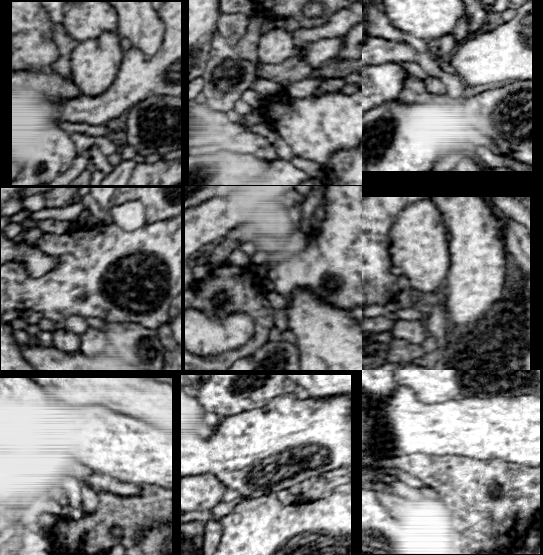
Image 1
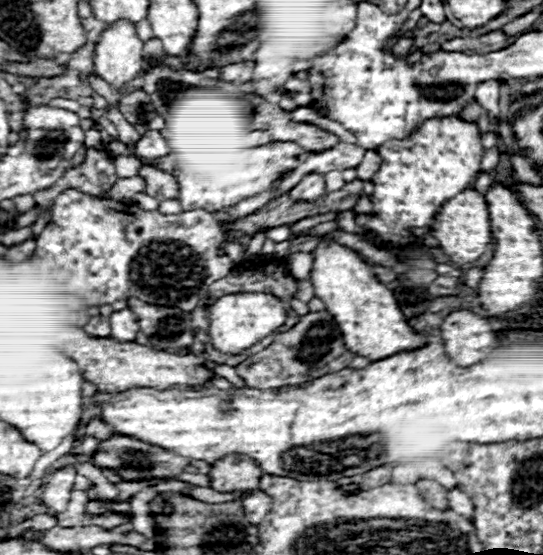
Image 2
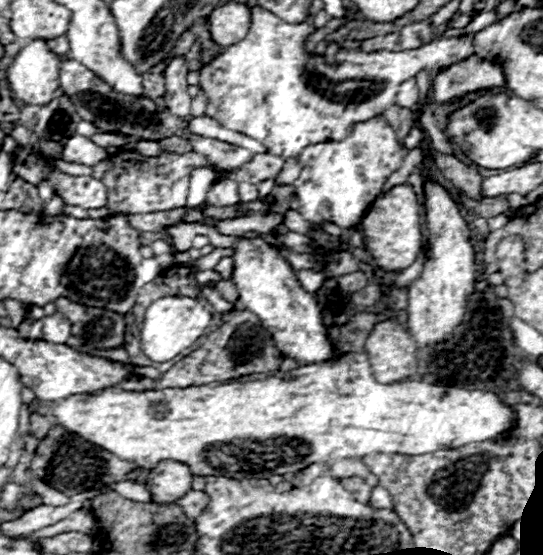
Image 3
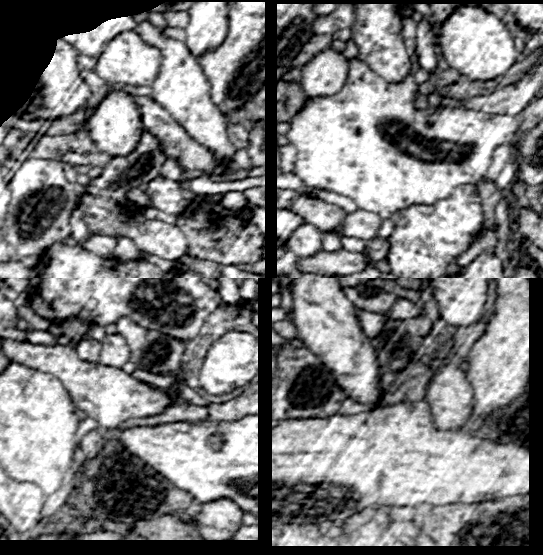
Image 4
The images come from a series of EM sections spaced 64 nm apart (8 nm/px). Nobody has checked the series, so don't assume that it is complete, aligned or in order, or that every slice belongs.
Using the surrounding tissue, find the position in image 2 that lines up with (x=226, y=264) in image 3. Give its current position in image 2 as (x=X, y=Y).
(x=300, y=259)

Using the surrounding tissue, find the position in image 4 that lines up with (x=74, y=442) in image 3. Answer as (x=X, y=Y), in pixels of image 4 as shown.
(x=128, y=468)

